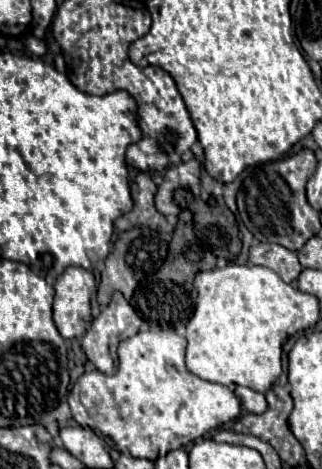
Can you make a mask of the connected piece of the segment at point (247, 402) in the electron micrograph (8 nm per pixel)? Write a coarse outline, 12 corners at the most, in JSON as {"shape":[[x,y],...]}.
{"shape":[[236,387],[236,397],[250,413],[268,409],[264,393]]}

